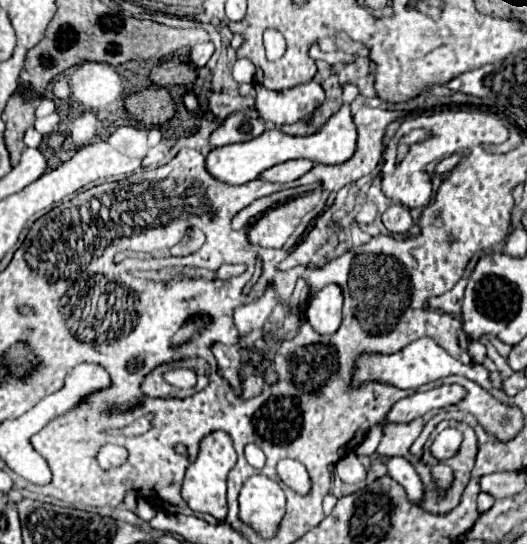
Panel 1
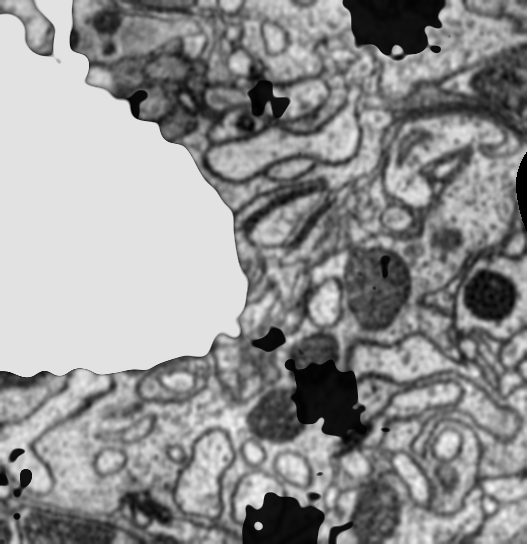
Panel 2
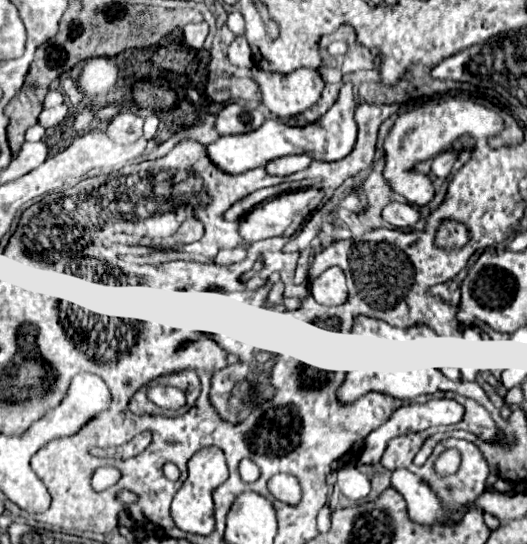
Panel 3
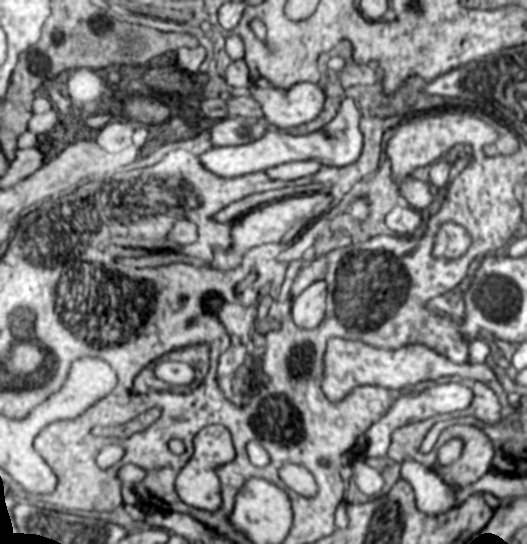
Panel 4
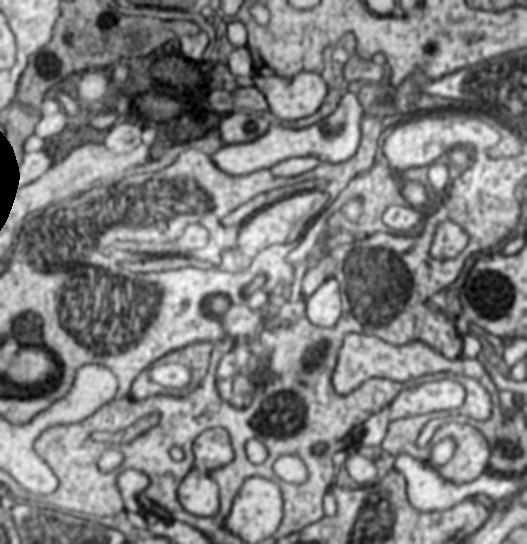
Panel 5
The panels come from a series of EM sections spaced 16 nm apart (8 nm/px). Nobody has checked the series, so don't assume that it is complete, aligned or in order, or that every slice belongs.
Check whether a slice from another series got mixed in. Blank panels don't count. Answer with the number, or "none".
none

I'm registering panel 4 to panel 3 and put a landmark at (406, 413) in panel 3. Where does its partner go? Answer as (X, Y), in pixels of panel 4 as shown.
(405, 403)

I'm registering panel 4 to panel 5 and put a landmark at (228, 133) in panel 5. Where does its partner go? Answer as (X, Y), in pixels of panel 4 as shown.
(221, 137)

